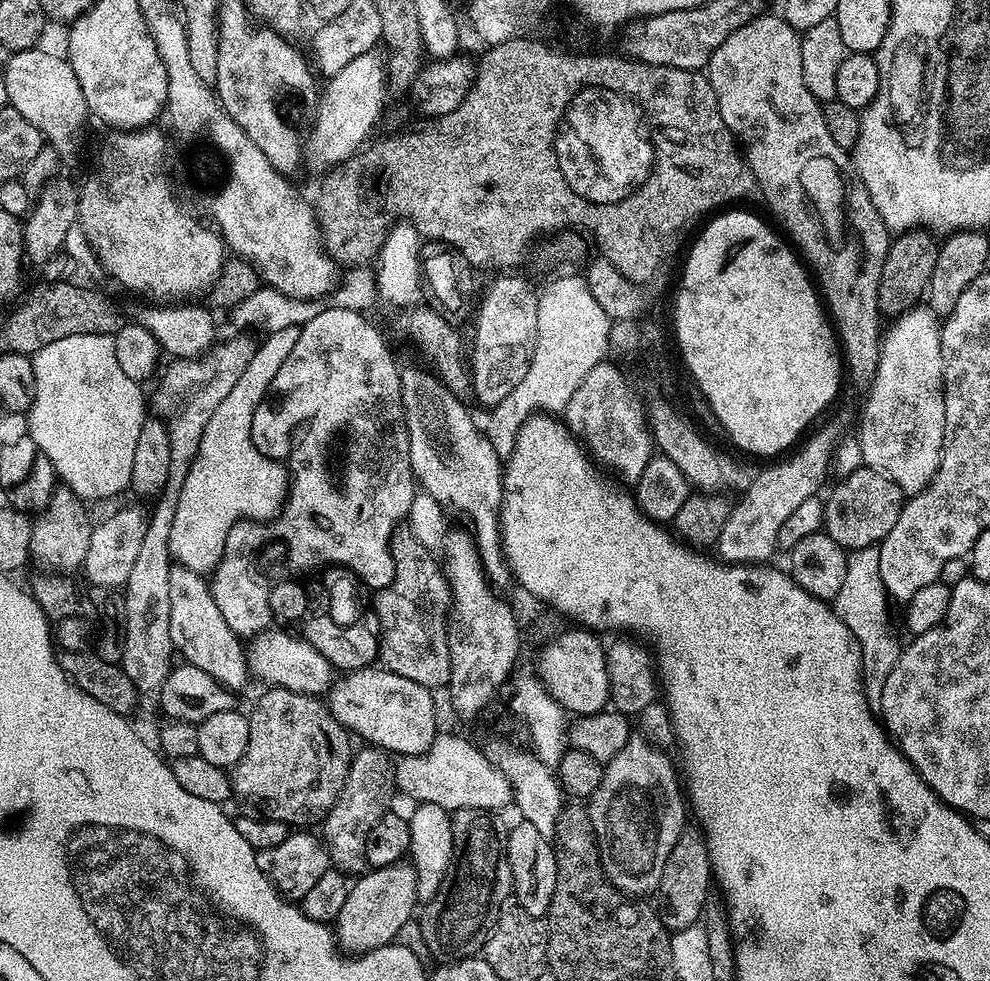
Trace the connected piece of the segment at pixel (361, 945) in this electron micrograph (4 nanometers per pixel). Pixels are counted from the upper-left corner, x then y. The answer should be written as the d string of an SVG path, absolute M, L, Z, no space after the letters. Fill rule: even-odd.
M410 866L368 870L357 880L360 881L349 887L346 902L342 904L342 910L338 910L334 921L337 941L352 954L368 952L389 943L400 928L400 920L411 914L412 903L418 900L415 891L416 872Z

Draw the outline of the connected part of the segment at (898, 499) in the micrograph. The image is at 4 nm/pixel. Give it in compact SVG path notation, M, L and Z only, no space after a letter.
M867 466L858 467L852 473L836 481L838 482L833 486L832 493L824 500L823 531L827 532L830 538L834 538L834 542L838 542L841 547L848 550L879 545L884 536L890 534L890 530L894 530L894 522L898 522L900 509L906 504L904 493L894 482L890 482L890 478L886 478L882 473L875 472Z

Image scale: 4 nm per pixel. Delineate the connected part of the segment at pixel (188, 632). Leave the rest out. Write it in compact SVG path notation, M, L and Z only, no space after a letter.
M179 566L169 567L168 570L168 629L172 639L173 649L184 655L183 659L189 664L206 670L214 679L229 690L237 690L250 680L247 668L246 654L242 649L241 641L232 633L227 625L226 618L215 604L209 581L201 573Z

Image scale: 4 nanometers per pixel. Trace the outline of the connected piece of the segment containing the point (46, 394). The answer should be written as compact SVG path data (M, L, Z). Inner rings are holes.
M83 332L77 336L58 338L36 349L31 357L34 387L27 409L27 435L32 437L37 449L50 458L57 475L74 495L81 500L107 501L124 487L132 484L134 454L142 421L136 407L140 404L140 387L137 381L126 376L115 358L115 344L111 335L100 332Z

